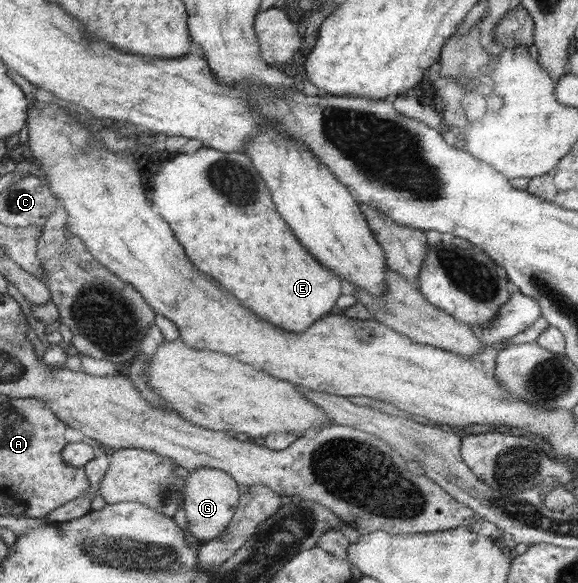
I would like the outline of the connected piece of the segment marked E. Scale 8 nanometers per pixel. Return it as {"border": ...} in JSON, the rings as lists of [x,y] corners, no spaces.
{"border":[[[201,147],[192,155],[174,154],[161,166],[153,177],[151,202],[158,215],[174,227],[178,243],[186,247],[186,255],[194,259],[198,271],[214,275],[222,287],[242,299],[250,311],[262,315],[268,323],[286,331],[302,333],[317,319],[324,318],[340,297],[340,278],[333,271],[322,267],[315,257],[298,243],[298,239],[288,229],[288,224],[280,219],[277,208],[272,205],[272,193],[266,189],[264,180],[253,168],[253,161],[242,151],[223,152]]]}

